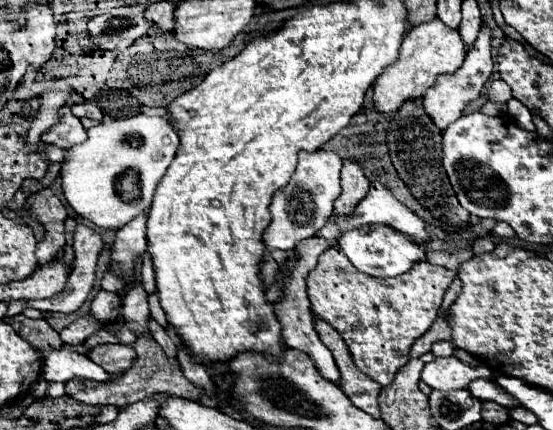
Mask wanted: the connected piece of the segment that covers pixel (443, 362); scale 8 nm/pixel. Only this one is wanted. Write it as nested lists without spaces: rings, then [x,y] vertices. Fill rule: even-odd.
[[[455,355],[451,357],[435,357],[431,363],[425,363],[421,371],[421,379],[431,389],[463,389],[469,387],[475,379],[493,379],[493,371],[487,367],[473,367],[469,363],[463,363]]]

